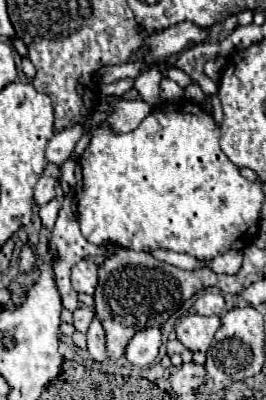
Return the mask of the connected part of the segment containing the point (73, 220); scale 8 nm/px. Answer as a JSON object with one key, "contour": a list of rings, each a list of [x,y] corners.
{"contour":[[[67,195],[63,199],[63,207],[61,207],[57,223],[53,227],[51,247],[57,255],[55,263],[53,263],[53,273],[55,273],[55,283],[57,283],[63,307],[69,311],[75,311],[79,301],[77,301],[77,293],[73,291],[73,287],[69,283],[71,267],[87,255],[109,257],[109,253],[101,251],[99,247],[95,247],[83,239],[83,235],[79,231],[79,223],[77,223],[77,201],[71,195]]]}

